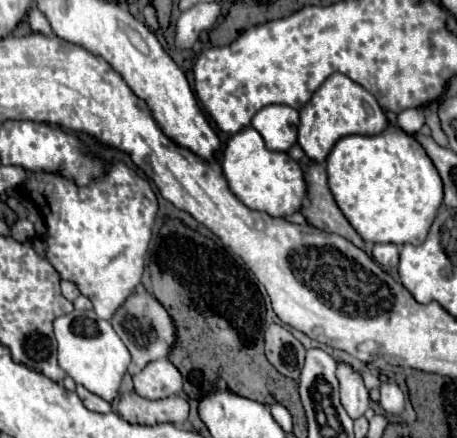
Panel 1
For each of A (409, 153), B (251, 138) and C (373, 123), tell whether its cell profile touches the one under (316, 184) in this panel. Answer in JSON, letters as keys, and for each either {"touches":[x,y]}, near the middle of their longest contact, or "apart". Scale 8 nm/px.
{"A":{"touches":[340,208]},"B":{"touches":[305,191]},"C":{"touches":[317,161]}}

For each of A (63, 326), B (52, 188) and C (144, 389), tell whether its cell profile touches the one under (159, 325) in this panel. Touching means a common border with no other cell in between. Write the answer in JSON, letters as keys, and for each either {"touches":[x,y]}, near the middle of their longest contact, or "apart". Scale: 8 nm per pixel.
{"A":{"touches":[123,343]},"B":{"touches":[125,300]},"C":{"touches":[148,363]}}

